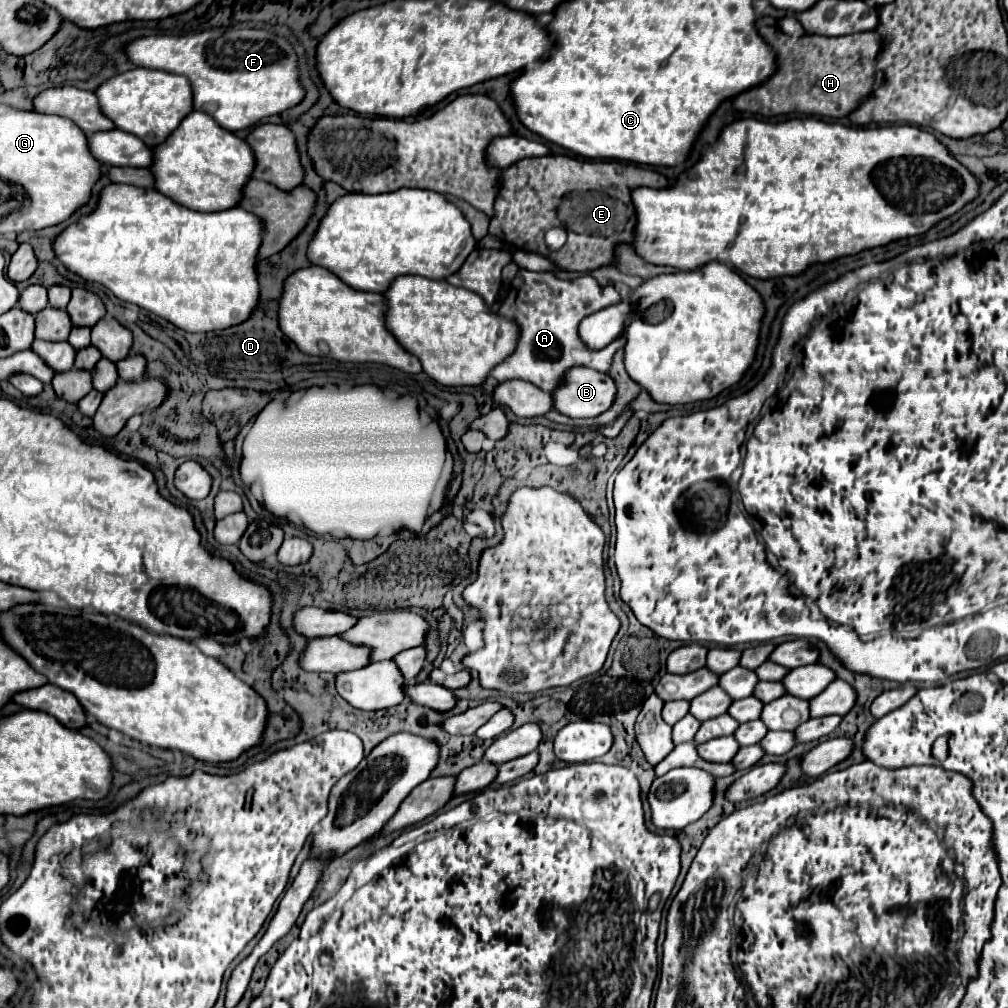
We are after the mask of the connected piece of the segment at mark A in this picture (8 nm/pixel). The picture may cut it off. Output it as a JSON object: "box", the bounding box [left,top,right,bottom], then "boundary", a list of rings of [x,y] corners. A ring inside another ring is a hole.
{"box":[490,269,624,391],"boundary":[[[520,269],[512,279],[512,289],[514,299],[506,301],[498,309],[498,315],[512,319],[518,325],[520,335],[512,355],[508,355],[504,363],[498,363],[490,371],[496,381],[524,379],[534,383],[542,391],[552,391],[560,383],[562,375],[574,365],[586,365],[604,373],[608,371],[612,355],[624,345],[624,339],[610,343],[610,347],[602,351],[586,351],[584,343],[578,339],[578,323],[584,317],[622,301],[612,285],[602,287],[590,275],[580,275],[576,279],[566,281],[556,277],[552,271]],[[574,351],[584,351],[584,359],[574,359]]]}

